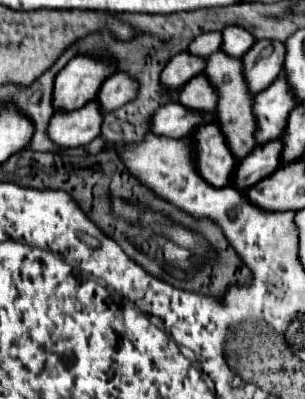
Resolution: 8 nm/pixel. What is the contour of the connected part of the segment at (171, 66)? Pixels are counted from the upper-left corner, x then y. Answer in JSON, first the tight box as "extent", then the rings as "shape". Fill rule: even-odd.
{"extent":[161,52,205,88],"shape":[[[179,52],[165,66],[165,70],[161,74],[161,82],[167,88],[185,86],[193,76],[201,74],[201,66],[205,66],[205,58],[201,58],[201,56],[193,58],[193,54],[189,54],[189,52]]]}

